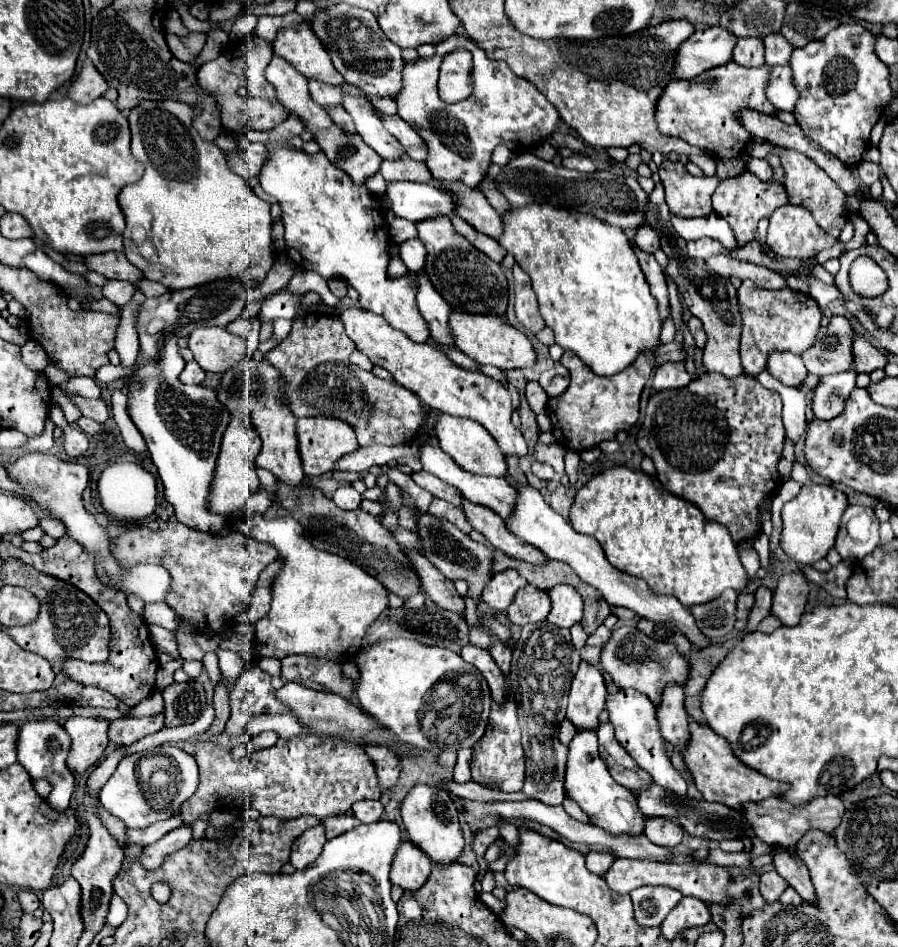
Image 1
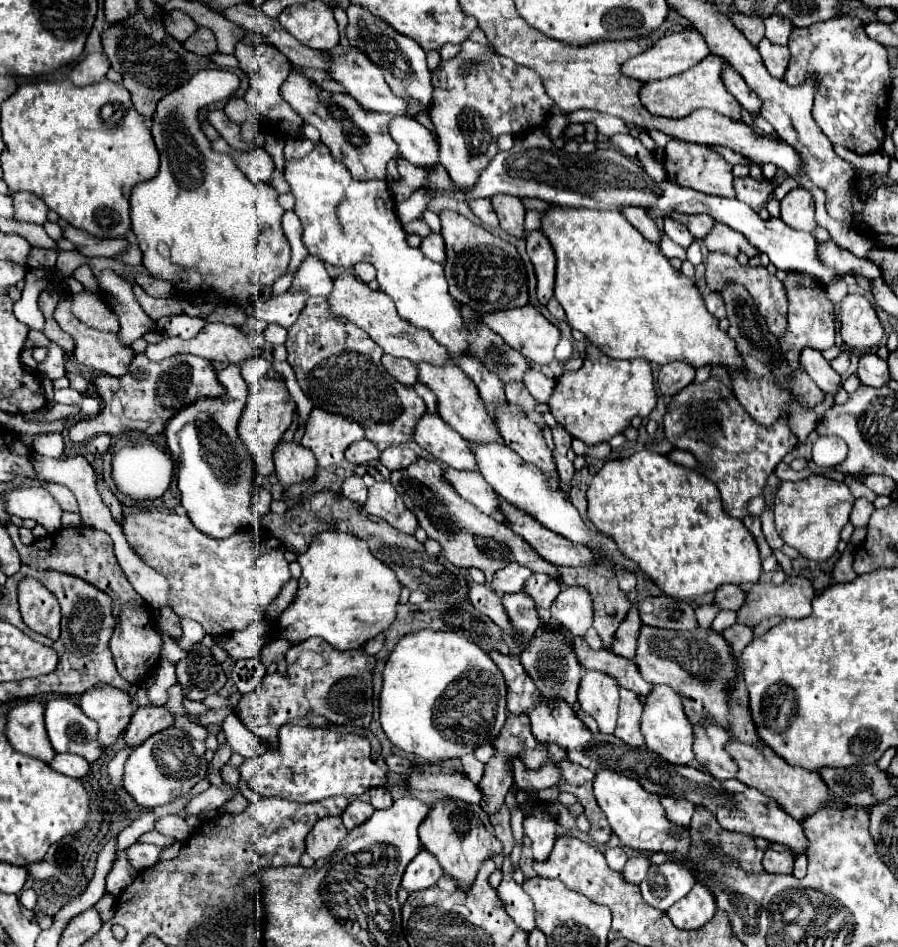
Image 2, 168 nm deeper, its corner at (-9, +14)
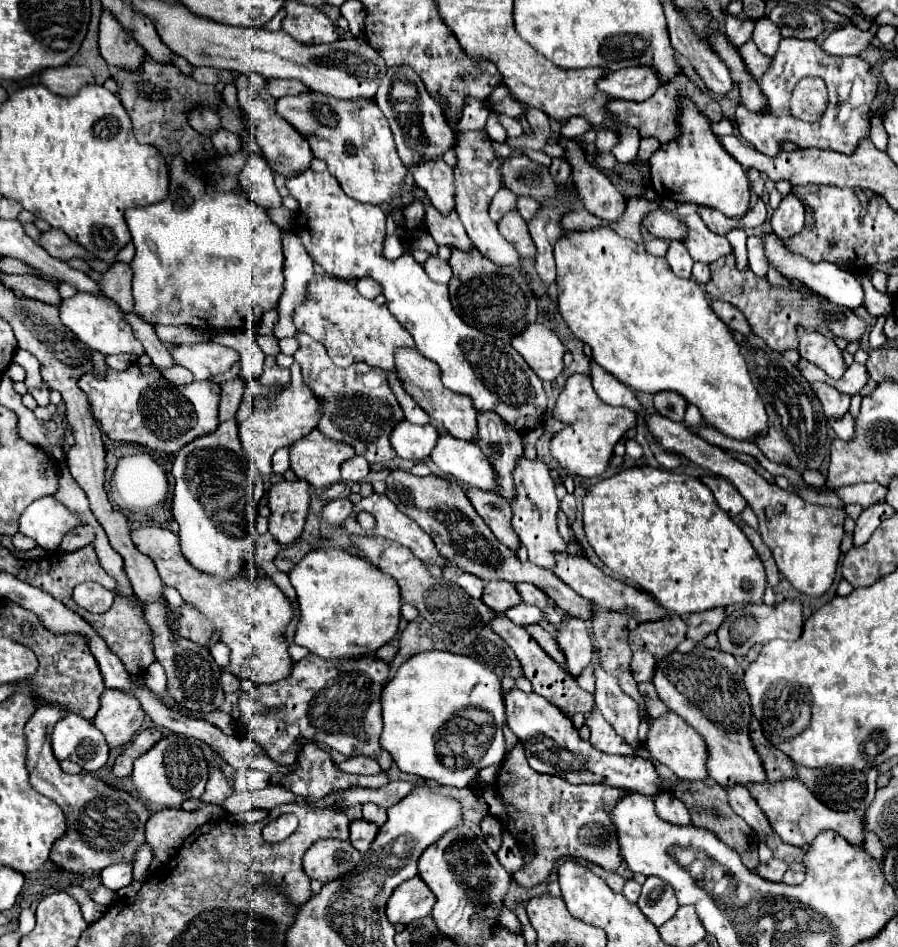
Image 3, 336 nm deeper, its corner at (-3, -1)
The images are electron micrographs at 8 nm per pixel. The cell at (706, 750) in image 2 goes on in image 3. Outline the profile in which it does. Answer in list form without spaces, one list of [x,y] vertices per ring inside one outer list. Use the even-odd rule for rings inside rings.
[[[728,786],[724,788],[728,792],[728,802],[732,806],[732,810],[746,820],[746,824],[762,838],[770,838],[774,832],[766,820],[766,816],[762,814],[762,810],[758,808],[758,804],[754,802],[754,798],[748,794],[748,790],[744,786]]]

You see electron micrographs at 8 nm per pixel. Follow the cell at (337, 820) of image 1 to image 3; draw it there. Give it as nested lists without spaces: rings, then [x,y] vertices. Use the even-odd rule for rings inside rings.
[[[364,818],[354,820],[354,822],[350,824],[350,844],[352,844],[360,854],[364,854],[364,852],[368,850],[370,842],[374,840],[376,832],[378,832],[378,826],[376,826],[376,824],[366,822]]]

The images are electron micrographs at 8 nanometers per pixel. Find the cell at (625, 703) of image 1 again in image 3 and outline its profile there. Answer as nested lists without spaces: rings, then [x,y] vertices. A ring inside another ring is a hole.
[[[668,710],[664,716],[652,720],[648,736],[644,740],[644,748],[650,752],[654,760],[668,766],[680,780],[704,780],[706,778],[706,746],[702,736],[686,722],[676,716],[676,712]]]

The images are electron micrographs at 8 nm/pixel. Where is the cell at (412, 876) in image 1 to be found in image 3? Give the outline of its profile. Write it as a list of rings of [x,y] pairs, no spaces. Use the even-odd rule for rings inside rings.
[[[414,876],[408,882],[400,884],[390,896],[386,916],[392,924],[408,924],[416,918],[430,916],[434,902],[436,898],[432,896],[432,892],[428,892],[428,886],[420,880],[420,876]]]

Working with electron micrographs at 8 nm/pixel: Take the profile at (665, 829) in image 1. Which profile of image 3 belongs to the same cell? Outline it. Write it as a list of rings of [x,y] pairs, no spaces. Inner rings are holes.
[[[662,792],[660,796],[656,796],[654,804],[656,804],[656,814],[662,820],[668,820],[670,824],[676,824],[676,826],[690,824],[690,814],[688,814],[686,806],[672,792]]]

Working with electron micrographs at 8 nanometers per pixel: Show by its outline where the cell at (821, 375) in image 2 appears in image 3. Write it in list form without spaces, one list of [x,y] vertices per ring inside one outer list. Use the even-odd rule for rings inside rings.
[[[812,382],[812,390],[816,392],[818,400],[822,402],[826,416],[842,416],[850,408],[850,396],[844,396],[842,392],[836,392],[834,386],[824,382]]]

